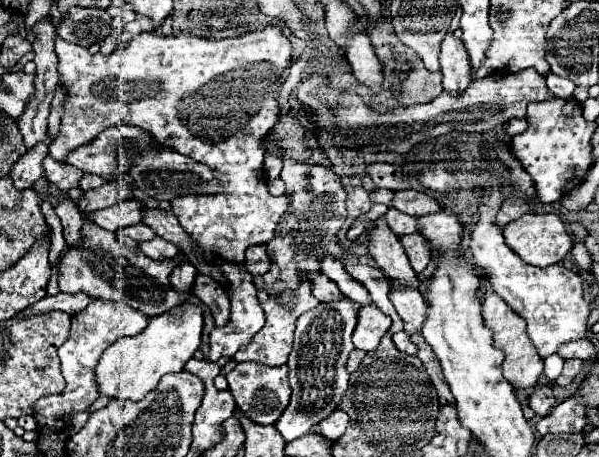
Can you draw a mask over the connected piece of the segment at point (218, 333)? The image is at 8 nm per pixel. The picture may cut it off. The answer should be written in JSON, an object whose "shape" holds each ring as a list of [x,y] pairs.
{"shape":[[[269,25],[257,31],[249,31],[241,37],[231,39],[203,39],[191,37],[189,33],[159,37],[157,33],[139,33],[129,43],[118,45],[107,57],[101,53],[91,55],[85,47],[63,41],[59,35],[55,39],[57,71],[59,83],[63,85],[67,97],[63,101],[63,117],[59,137],[51,143],[49,155],[61,161],[71,149],[91,143],[109,125],[139,125],[147,135],[155,139],[157,145],[175,149],[195,161],[205,163],[215,171],[221,191],[215,194],[190,194],[171,201],[171,209],[179,219],[185,233],[199,245],[209,265],[215,265],[225,275],[225,287],[231,299],[231,317],[223,327],[215,327],[209,335],[209,361],[219,361],[221,357],[233,357],[239,347],[247,345],[253,335],[263,327],[265,315],[257,301],[257,291],[253,277],[245,271],[243,257],[245,249],[251,245],[267,245],[275,237],[275,227],[281,215],[289,209],[285,195],[273,197],[267,191],[267,181],[263,181],[263,155],[265,155],[265,135],[273,129],[277,121],[277,85],[283,81],[283,73],[291,63],[291,43],[283,35],[281,27]]]}

